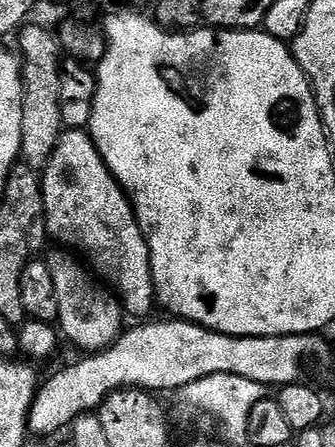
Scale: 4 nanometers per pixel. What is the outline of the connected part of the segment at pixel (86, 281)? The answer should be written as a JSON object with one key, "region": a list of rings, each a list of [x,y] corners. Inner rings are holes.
{"region":[[[65,249],[56,250],[48,252],[47,262],[55,281],[55,294],[59,296],[57,323],[60,334],[64,338],[66,335],[75,346],[82,347],[82,352],[103,351],[116,343],[123,334],[127,320],[123,304],[104,282],[95,278],[94,272],[76,254]]]}

